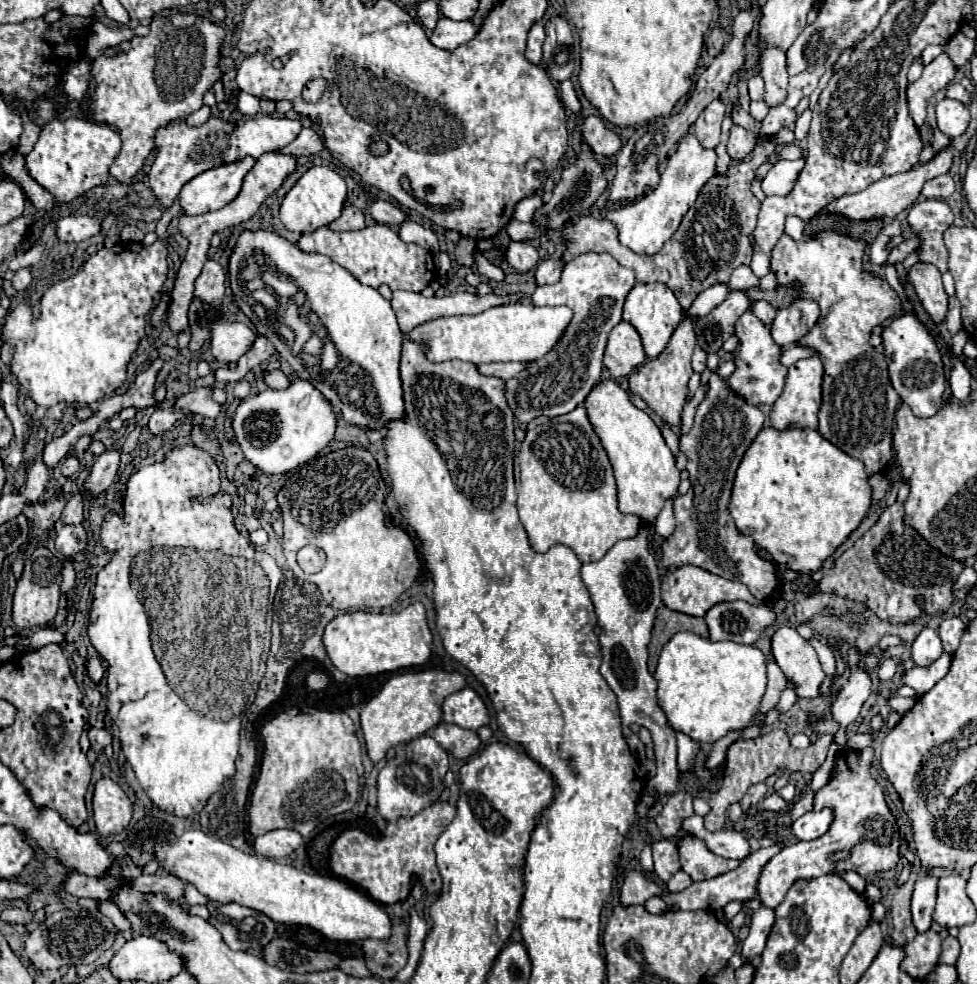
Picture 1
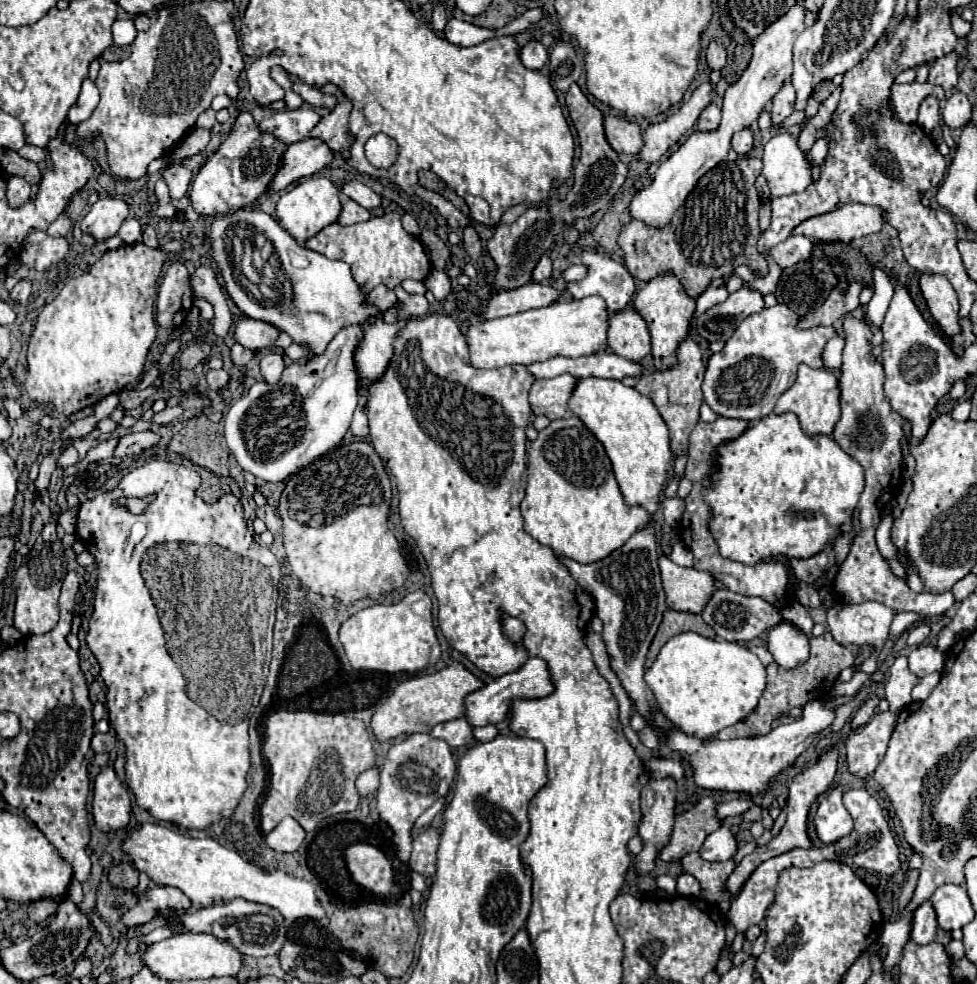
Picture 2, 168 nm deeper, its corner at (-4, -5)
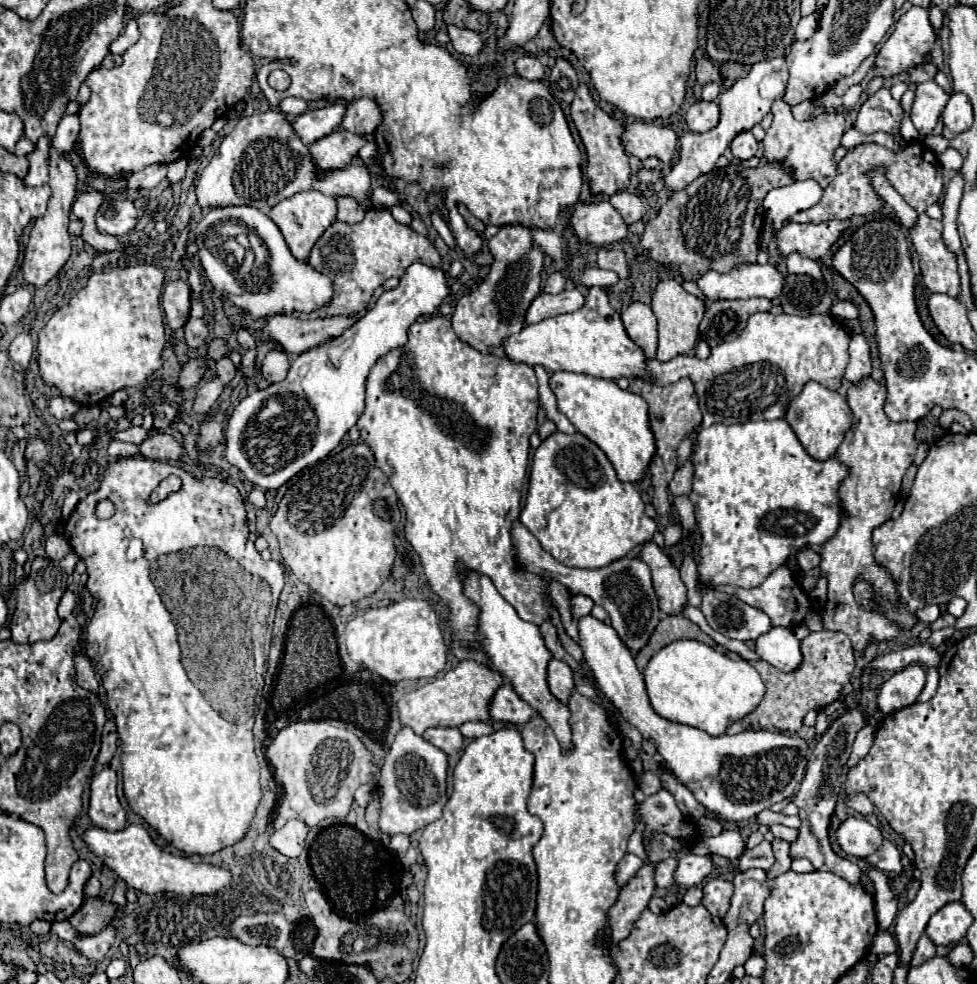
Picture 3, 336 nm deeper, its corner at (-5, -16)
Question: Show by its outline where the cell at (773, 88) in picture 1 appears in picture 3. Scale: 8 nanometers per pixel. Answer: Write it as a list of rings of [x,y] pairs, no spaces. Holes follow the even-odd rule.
[[[775,100],[771,112],[773,112],[773,124],[767,128],[763,138],[767,162],[787,170],[793,176],[793,180],[811,178],[821,188],[827,188],[837,172],[837,162],[833,158],[833,152],[841,144],[841,136],[845,132],[845,114],[837,110],[821,112],[819,118],[799,122],[793,118],[791,106],[783,100]]]

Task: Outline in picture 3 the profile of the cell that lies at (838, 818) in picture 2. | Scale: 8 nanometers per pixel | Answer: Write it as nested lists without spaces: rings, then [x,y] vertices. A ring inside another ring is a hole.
[[[847,818],[837,830],[839,846],[855,858],[867,858],[883,844],[883,834],[865,818]]]

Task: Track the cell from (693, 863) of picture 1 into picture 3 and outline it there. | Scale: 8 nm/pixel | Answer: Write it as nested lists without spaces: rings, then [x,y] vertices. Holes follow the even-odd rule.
[[[711,878],[705,886],[703,886],[703,906],[713,914],[723,918],[727,914],[731,896],[733,896],[733,884],[721,878]]]

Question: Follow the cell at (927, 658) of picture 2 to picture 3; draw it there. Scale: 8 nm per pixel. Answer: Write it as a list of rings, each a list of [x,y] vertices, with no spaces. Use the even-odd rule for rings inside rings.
[[[907,666],[899,672],[895,672],[879,692],[877,706],[883,714],[893,714],[899,708],[905,708],[913,704],[919,696],[919,692],[925,686],[925,672],[921,666]]]

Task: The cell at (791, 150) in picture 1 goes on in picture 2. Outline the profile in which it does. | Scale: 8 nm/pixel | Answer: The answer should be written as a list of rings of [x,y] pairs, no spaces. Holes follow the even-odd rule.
[[[818,137],[818,141],[812,145],[812,149],[806,151],[806,157],[810,159],[810,163],[816,167],[824,161],[826,157],[826,151],[828,151],[828,143],[826,143],[826,137]]]

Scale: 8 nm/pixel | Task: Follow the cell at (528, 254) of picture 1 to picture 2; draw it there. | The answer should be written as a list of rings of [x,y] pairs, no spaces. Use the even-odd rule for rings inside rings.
[[[542,255],[542,259],[538,261],[538,265],[534,267],[534,273],[532,273],[532,281],[536,283],[544,283],[550,279],[550,273],[552,273],[552,259],[548,255]]]

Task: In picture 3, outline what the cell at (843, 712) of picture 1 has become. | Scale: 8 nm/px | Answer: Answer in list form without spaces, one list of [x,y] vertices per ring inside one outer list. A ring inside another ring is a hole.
[[[587,614],[587,616],[579,618],[577,630],[579,630],[579,646],[583,650],[585,662],[591,666],[591,670],[595,674],[599,690],[611,700],[611,704],[617,708],[617,712],[621,712],[621,716],[641,732],[643,738],[653,740],[653,744],[655,744],[657,752],[663,756],[667,768],[677,776],[677,780],[681,784],[685,784],[693,792],[697,802],[703,804],[707,812],[711,812],[731,824],[745,822],[745,820],[753,818],[755,814],[759,814],[761,810],[771,808],[775,802],[781,802],[783,798],[787,798],[799,790],[799,784],[803,780],[805,766],[807,766],[809,744],[805,740],[791,736],[791,734],[767,732],[767,730],[745,730],[745,732],[739,732],[733,736],[729,736],[729,734],[711,736],[699,728],[669,722],[651,708],[643,676],[633,660],[631,650],[623,644],[623,640],[619,640],[619,634],[615,632],[615,628],[607,626],[605,622],[597,620],[595,616]]]

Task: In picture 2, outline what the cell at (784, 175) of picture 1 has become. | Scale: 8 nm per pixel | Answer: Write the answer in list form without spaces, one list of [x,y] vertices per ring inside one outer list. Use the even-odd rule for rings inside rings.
[[[790,133],[774,135],[764,145],[764,169],[772,199],[802,193],[812,183],[812,165],[796,145]]]

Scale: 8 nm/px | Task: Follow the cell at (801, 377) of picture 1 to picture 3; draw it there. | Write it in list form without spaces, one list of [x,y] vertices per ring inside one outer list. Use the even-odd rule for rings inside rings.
[[[809,382],[803,392],[789,404],[785,420],[789,422],[809,456],[813,456],[815,460],[829,460],[835,456],[845,432],[851,428],[853,414],[847,400],[839,392],[829,390],[817,382]]]

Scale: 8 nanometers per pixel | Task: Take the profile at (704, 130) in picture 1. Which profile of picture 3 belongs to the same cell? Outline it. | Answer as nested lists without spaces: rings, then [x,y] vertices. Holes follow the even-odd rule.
[[[695,102],[685,114],[687,126],[691,132],[707,132],[719,122],[719,106],[717,102]]]

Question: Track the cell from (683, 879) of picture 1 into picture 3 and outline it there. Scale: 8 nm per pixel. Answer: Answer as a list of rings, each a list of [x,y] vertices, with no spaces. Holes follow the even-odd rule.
[[[699,886],[687,888],[685,894],[683,894],[683,902],[689,904],[689,906],[697,906],[697,904],[701,904],[701,898],[703,898],[703,890],[701,890]]]

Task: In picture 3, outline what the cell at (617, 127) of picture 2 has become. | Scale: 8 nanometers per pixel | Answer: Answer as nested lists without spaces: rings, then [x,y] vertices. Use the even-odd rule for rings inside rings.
[[[631,122],[625,126],[623,146],[629,154],[637,158],[655,156],[661,162],[671,162],[677,150],[677,134],[665,126],[653,126],[647,122]]]

